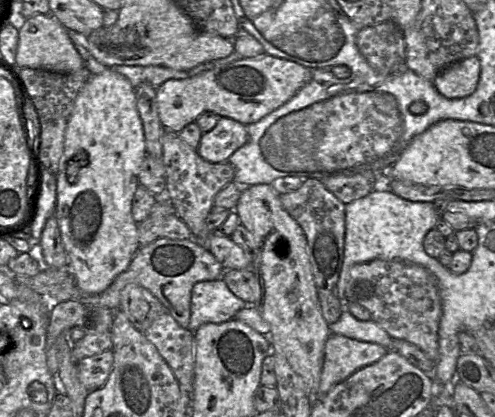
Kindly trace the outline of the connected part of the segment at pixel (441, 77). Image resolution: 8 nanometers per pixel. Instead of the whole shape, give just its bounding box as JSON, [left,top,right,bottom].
[432,56,479,98]

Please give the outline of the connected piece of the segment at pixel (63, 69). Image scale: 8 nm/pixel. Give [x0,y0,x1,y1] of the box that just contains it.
[16,14,84,74]

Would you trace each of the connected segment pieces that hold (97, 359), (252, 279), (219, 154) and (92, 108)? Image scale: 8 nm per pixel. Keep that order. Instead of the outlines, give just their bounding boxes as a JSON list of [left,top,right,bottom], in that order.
[[76,349,113,392],[222,268,261,305],[198,117,248,163],[55,68,145,293]]

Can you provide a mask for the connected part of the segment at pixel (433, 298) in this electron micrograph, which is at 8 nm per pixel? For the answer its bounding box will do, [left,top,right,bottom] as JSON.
[342,259,442,362]

